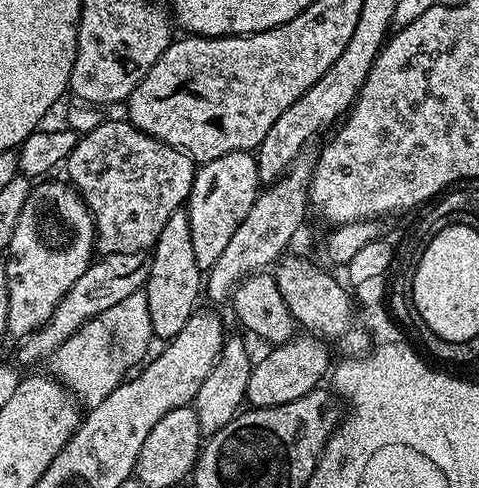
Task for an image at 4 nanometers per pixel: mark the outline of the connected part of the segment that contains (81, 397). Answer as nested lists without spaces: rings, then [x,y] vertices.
[[[140,289],[95,319],[88,320],[57,348],[53,354],[54,374],[80,404],[94,405],[124,382],[128,374],[126,371],[134,363],[142,364],[148,358],[147,346],[150,343],[153,343],[153,336],[149,321],[149,301],[146,290]]]

